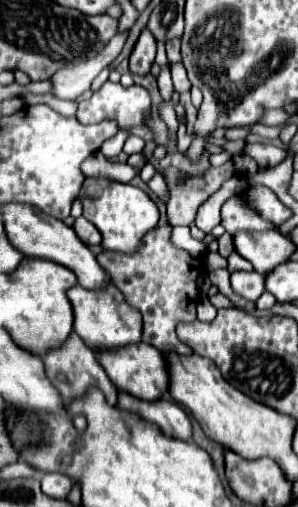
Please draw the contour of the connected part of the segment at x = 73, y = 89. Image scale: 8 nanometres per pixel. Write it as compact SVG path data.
M125 30L125 32L117 34L117 36L113 36L111 42L105 46L105 50L99 56L95 56L95 58L79 64L79 66L73 66L73 68L67 66L67 68L59 70L51 78L51 82L53 82L53 94L57 98L63 98L63 100L75 100L83 92L87 92L89 86L91 86L91 82L97 78L97 74L105 66L111 66L113 60L119 56L119 52L125 46L127 36L129 36L129 32Z

